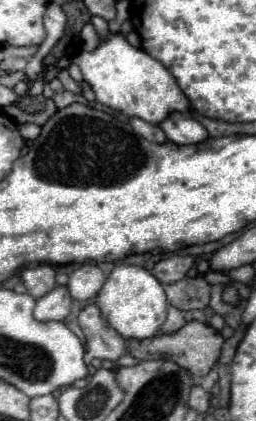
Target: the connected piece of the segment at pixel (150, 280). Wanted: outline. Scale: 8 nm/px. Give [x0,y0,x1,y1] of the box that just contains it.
[97,264,167,340]

